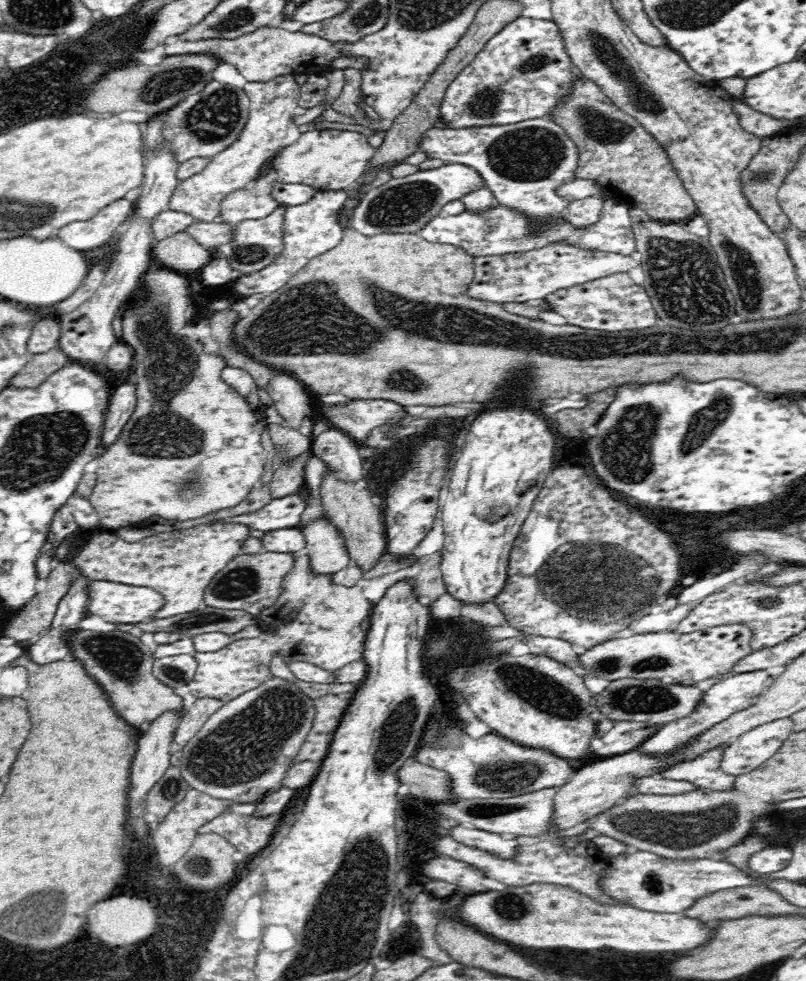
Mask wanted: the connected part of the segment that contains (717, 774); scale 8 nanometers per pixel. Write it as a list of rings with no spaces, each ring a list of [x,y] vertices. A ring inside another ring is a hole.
[[[726,746],[716,747],[702,756],[676,764],[661,775],[672,780],[683,780],[710,791],[733,791],[736,777],[721,770],[722,753]]]

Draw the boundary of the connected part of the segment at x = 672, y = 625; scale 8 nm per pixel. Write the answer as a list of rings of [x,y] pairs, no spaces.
[[[700,602],[690,604],[679,604],[669,611],[656,610],[639,618],[631,620],[630,628],[626,634],[646,634],[652,632],[672,631],[678,628],[677,624],[688,616]]]

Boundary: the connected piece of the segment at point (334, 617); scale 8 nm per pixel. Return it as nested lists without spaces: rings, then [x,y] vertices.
[[[303,552],[296,554],[292,570],[284,576],[280,594],[276,596],[276,602],[271,607],[265,608],[256,616],[256,625],[261,629],[257,638],[238,640],[216,652],[198,652],[194,655],[198,661],[198,667],[190,681],[190,692],[196,698],[214,698],[223,703],[236,700],[244,692],[250,692],[258,688],[263,682],[273,679],[275,676],[270,671],[270,663],[275,657],[282,657],[289,667],[295,661],[310,663],[329,672],[336,672],[339,668],[347,667],[356,660],[363,659],[364,645],[367,632],[362,630],[362,622],[371,615],[373,607],[364,599],[361,587],[345,587],[332,581],[333,574],[320,574],[311,569],[309,554]]]

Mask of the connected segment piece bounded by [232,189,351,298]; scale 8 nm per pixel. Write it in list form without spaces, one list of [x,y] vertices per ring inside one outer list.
[[[350,189],[317,192],[308,202],[296,206],[285,206],[282,232],[282,252],[262,270],[238,277],[234,284],[236,298],[250,297],[253,294],[270,294],[284,287],[292,276],[303,269],[312,258],[332,250],[344,236],[339,224],[341,210],[349,198]]]

